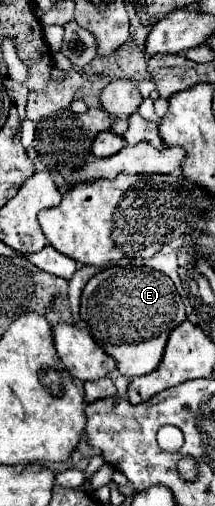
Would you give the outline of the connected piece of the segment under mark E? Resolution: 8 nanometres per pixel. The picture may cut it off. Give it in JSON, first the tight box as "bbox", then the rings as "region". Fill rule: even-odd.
{"bbox":[81,267,185,377],"region":[[[109,267],[87,281],[81,295],[81,319],[95,343],[115,359],[117,371],[139,377],[159,365],[171,329],[185,321],[185,307],[165,273],[149,267]]]}

